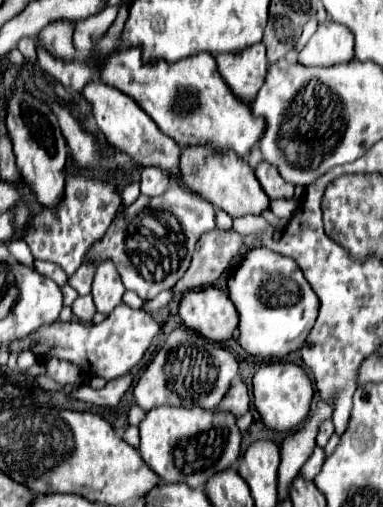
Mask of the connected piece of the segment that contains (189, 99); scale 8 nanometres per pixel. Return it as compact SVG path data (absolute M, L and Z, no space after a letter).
M137 47L135 49L119 49L109 59L105 59L105 63L101 65L99 79L103 83L127 93L129 97L133 97L137 101L137 105L155 121L155 125L167 137L177 141L181 147L213 145L215 149L231 149L239 157L247 159L251 149L259 145L259 141L265 133L265 119L255 117L251 113L251 103L241 101L237 95L233 95L233 91L229 89L225 79L219 75L215 57L211 53L199 53L197 57L187 57L187 59L175 61L175 63L151 61L151 63L143 65L141 49L137 49Z

